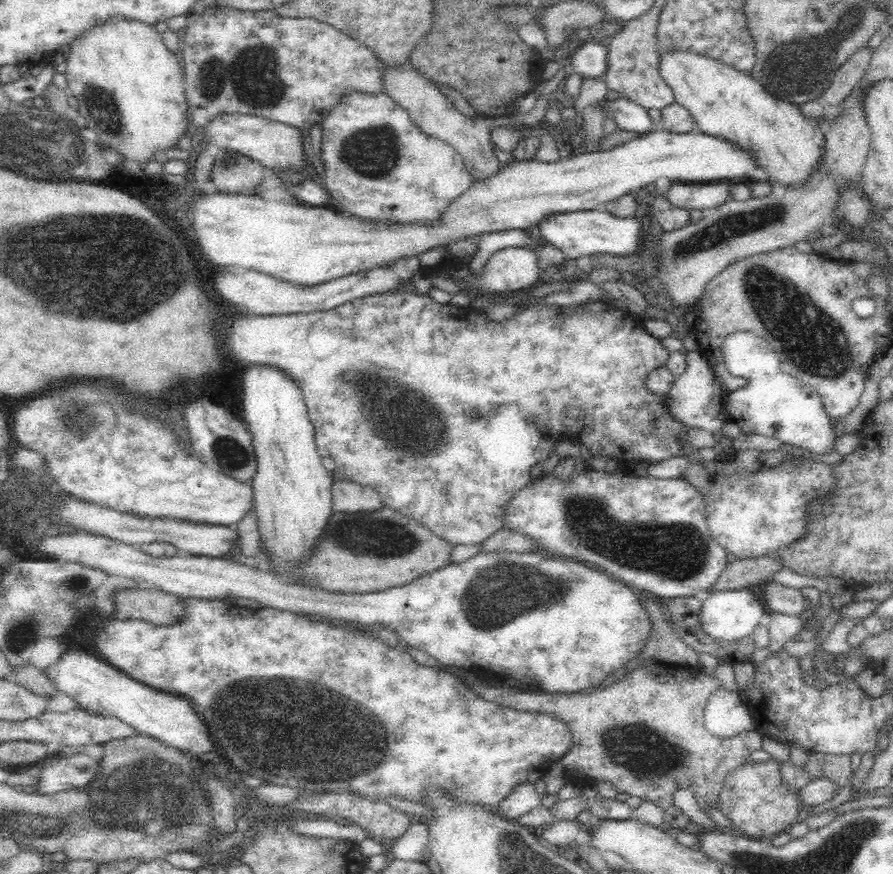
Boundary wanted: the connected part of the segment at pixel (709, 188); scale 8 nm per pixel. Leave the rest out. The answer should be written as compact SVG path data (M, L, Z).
M728 178L708 182L676 182L667 195L678 207L707 213L733 198L734 184Z

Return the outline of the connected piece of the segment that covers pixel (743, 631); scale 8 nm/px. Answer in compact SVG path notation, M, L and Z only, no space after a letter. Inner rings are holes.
M761 586L747 587L739 590L714 591L711 595L704 596L702 623L706 631L721 640L738 640L752 635L760 625L760 618L768 614L766 602L762 602L758 594L758 590L762 589Z

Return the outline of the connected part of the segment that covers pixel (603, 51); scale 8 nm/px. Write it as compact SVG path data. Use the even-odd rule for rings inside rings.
M587 40L585 45L573 52L570 72L601 79L610 72L608 71L609 52L609 47L600 44L598 40Z

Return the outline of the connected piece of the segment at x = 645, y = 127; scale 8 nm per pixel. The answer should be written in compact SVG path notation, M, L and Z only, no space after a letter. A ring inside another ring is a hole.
M626 98L610 102L608 112L616 119L618 129L632 130L639 136L660 129L660 124L654 125L652 116L648 116L648 109Z

